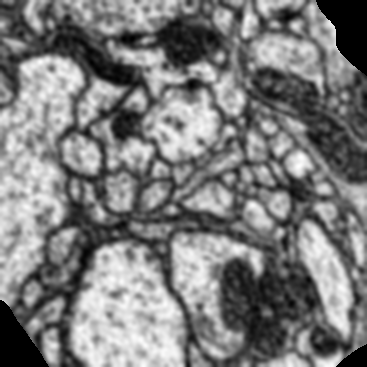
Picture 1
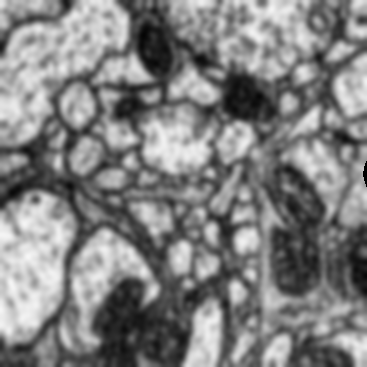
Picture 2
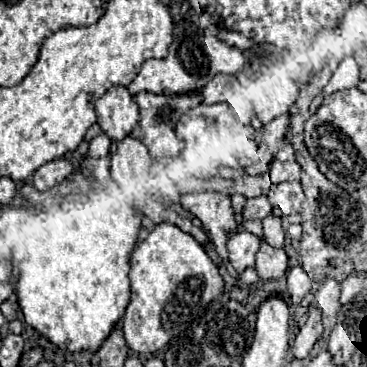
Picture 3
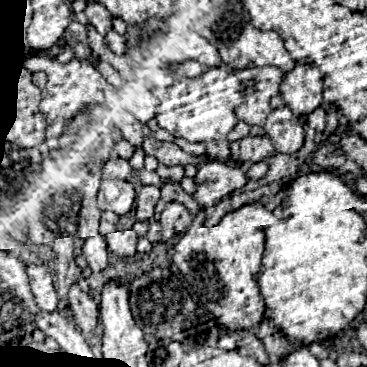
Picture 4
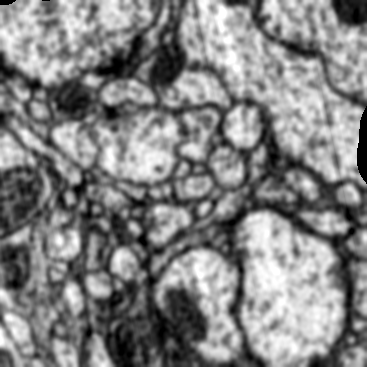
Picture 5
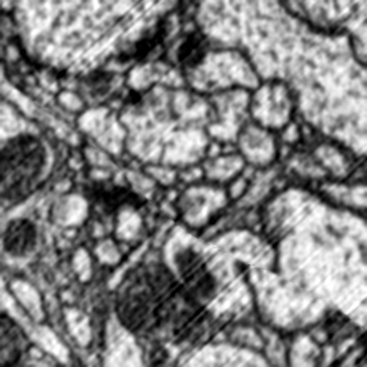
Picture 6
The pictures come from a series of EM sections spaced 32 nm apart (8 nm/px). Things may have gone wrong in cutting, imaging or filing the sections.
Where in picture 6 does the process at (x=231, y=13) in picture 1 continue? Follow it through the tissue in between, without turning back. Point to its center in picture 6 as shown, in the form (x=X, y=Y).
(x=69, y=101)

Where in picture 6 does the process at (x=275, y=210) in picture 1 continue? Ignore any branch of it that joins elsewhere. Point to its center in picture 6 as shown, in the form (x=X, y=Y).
(x=104, y=251)

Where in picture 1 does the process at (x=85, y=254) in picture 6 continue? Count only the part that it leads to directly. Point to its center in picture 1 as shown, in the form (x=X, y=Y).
(x=328, y=212)

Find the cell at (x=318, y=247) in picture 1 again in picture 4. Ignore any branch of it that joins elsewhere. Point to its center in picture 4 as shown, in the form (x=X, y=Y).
(x=124, y=351)

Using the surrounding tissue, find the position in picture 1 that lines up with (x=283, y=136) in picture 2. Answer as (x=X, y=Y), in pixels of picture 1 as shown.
(x=237, y=51)

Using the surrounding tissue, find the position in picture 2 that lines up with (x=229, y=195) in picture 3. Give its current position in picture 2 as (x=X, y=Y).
(x=170, y=203)

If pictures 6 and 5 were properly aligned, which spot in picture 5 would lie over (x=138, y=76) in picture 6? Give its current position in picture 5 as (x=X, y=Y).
(x=112, y=92)

